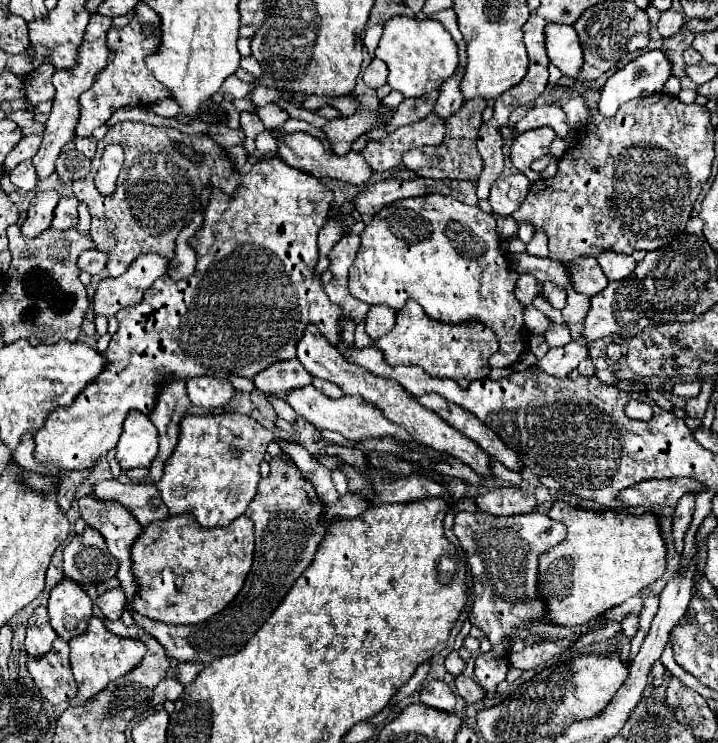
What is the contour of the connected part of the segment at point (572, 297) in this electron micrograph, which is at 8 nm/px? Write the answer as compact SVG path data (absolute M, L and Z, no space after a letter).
M576 291L568 293L568 303L562 311L564 315L564 321L568 325L574 325L574 323L584 323L584 317L588 315L588 307L590 307L590 297L584 297Z

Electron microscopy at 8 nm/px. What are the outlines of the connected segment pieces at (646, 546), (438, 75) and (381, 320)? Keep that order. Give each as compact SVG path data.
M556 501L548 513L552 519L568 527L568 537L540 557L540 589L548 603L548 617L558 625L584 625L600 617L600 613L620 605L650 583L658 581L666 571L666 541L662 537L660 519L654 513L632 515L628 511L592 511Z
M406 15L390 17L384 23L384 33L374 55L388 65L388 85L404 97L426 95L428 91L440 87L458 67L458 47L442 23Z
M376 305L370 307L368 317L366 317L366 333L372 339L382 337L384 333L388 333L392 327L396 325L396 311L386 307L386 305Z

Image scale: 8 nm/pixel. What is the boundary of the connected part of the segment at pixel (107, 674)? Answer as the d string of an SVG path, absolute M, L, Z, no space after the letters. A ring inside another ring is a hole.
M90 617L88 629L70 641L70 665L72 665L74 679L78 683L78 695L70 699L70 705L84 705L90 697L100 693L110 681L132 671L142 661L144 653L146 653L146 647L142 641L118 637L104 627L102 619Z

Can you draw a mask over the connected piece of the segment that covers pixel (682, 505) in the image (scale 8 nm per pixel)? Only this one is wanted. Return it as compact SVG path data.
M688 493L688 495L684 495L684 497L678 501L678 505L676 505L672 535L674 535L674 543L676 543L676 549L678 549L678 551L682 551L682 547L684 547L684 533L686 533L690 521L692 521L696 497L698 497L698 493Z

